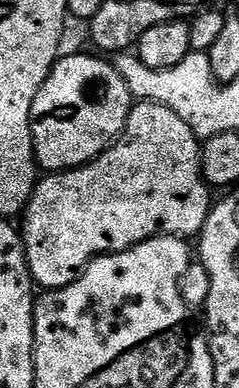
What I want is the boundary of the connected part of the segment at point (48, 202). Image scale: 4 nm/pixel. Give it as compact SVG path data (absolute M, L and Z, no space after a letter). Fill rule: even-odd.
M138 101L129 114L125 131L98 158L94 158L86 166L76 166L73 170L46 173L38 181L36 188L33 189L31 200L26 204L23 211L25 223L20 223L19 226L21 241L25 244L25 259L29 265L29 274L33 277L34 283L45 292L58 290L67 284L71 284L94 258L100 258L103 254L118 254L124 250L129 250L132 246L137 246L140 242L158 236L176 236L189 240L192 239L192 234L193 237L200 235L211 209L211 201L209 202L211 187L204 176L201 175L201 148L202 143L195 136L195 132L191 132L191 128L187 128L187 124L183 124L183 120L179 120L179 116L175 116L175 112L171 108L155 102Z

